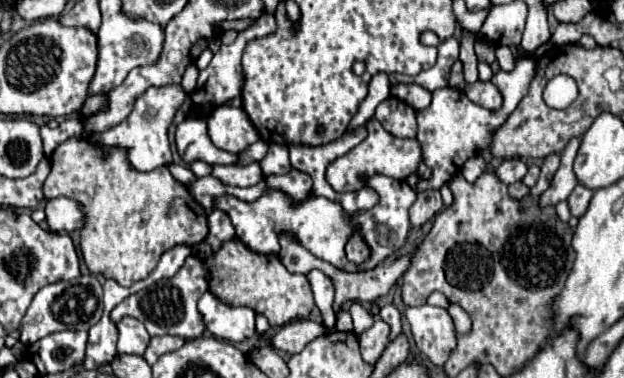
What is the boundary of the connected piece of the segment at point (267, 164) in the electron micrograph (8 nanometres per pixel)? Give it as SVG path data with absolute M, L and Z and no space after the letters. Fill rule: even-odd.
M270 145L266 157L262 161L258 161L262 173L268 175L284 175L292 169L290 159L288 159L288 147L286 145Z

